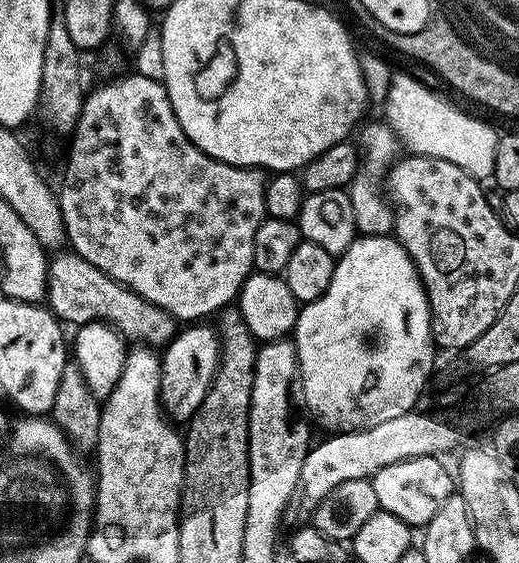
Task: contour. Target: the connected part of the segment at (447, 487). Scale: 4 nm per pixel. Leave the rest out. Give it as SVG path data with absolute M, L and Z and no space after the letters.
M413 457L377 471L370 480L380 510L389 515L397 515L397 519L409 526L426 527L429 519L441 511L445 499L452 497L457 489L452 470L450 473L442 463L438 457Z

